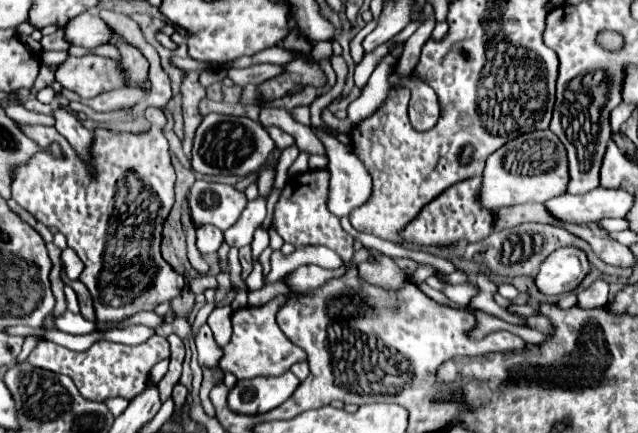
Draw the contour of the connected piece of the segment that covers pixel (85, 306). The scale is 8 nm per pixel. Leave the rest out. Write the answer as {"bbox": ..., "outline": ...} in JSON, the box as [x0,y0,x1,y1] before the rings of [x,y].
{"bbox":[66,280,94,320],"outline":[[[68,280],[66,282],[78,296],[78,304],[80,304],[80,314],[86,318],[86,320],[94,320],[94,308],[92,308],[92,298],[90,298],[90,292],[86,290],[86,286],[80,282],[80,280]]]}

